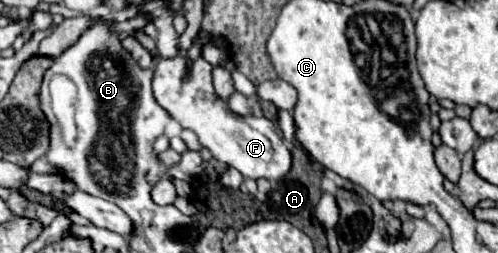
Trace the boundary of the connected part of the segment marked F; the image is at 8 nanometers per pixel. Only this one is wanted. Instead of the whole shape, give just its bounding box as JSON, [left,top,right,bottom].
[153,55,293,181]

